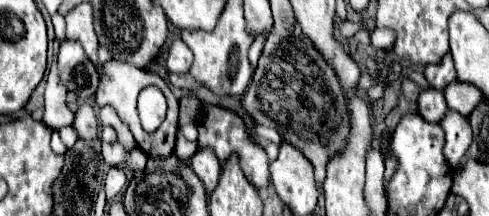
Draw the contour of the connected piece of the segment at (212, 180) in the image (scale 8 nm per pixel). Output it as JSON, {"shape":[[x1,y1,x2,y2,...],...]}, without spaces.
{"shape":[[210,147,200,149,200,151,190,159,190,167,192,167,194,173,202,179,206,191,212,193,212,191,216,189,216,185,218,185,220,171,222,171,222,165,220,165,216,153,214,153]]}

